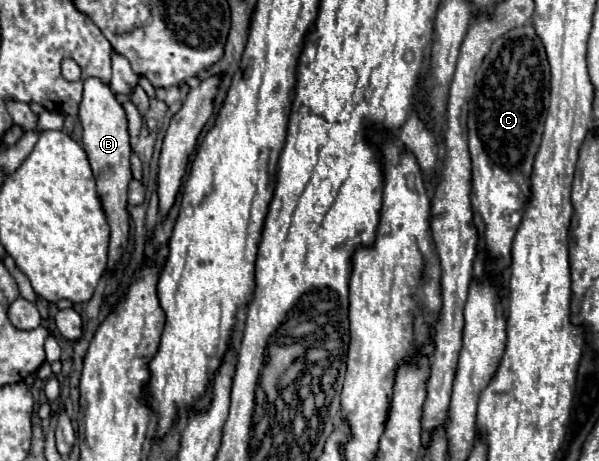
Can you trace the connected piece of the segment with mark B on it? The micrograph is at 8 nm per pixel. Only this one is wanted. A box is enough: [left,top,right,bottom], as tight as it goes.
[78,78,132,266]

